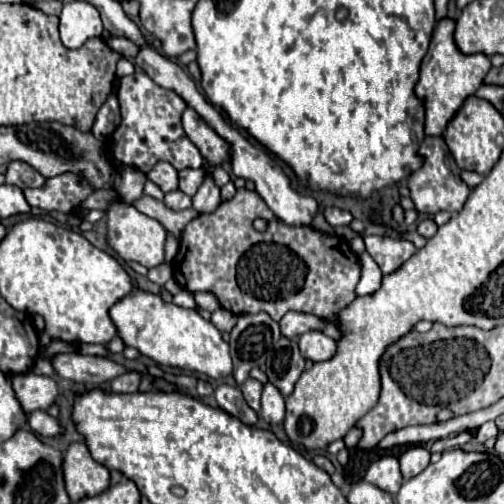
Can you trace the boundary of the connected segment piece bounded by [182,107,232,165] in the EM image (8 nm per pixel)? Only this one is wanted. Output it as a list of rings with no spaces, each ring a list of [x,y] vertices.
[[[188,107],[182,115],[182,125],[188,139],[200,149],[202,157],[210,165],[222,165],[232,155],[232,145],[222,139],[192,107]]]

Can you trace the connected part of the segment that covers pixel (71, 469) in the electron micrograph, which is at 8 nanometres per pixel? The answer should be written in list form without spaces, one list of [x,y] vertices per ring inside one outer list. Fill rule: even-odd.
[[[70,443],[64,453],[64,483],[72,503],[110,487],[110,471],[96,463],[84,443]]]

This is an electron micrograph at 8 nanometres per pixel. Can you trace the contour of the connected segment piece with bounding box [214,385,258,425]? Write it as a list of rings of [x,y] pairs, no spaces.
[[[220,385],[214,393],[216,397],[216,403],[218,407],[222,407],[224,411],[228,411],[230,415],[238,417],[244,425],[256,425],[258,417],[256,413],[246,405],[242,393],[238,387],[232,387],[232,385]]]

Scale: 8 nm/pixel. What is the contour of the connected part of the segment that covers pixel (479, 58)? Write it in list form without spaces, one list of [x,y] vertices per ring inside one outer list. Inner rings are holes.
[[[440,19],[432,33],[430,49],[420,65],[416,95],[426,101],[426,135],[442,135],[448,121],[456,115],[468,95],[474,95],[490,69],[490,59],[484,53],[464,55],[454,43],[454,19]]]

